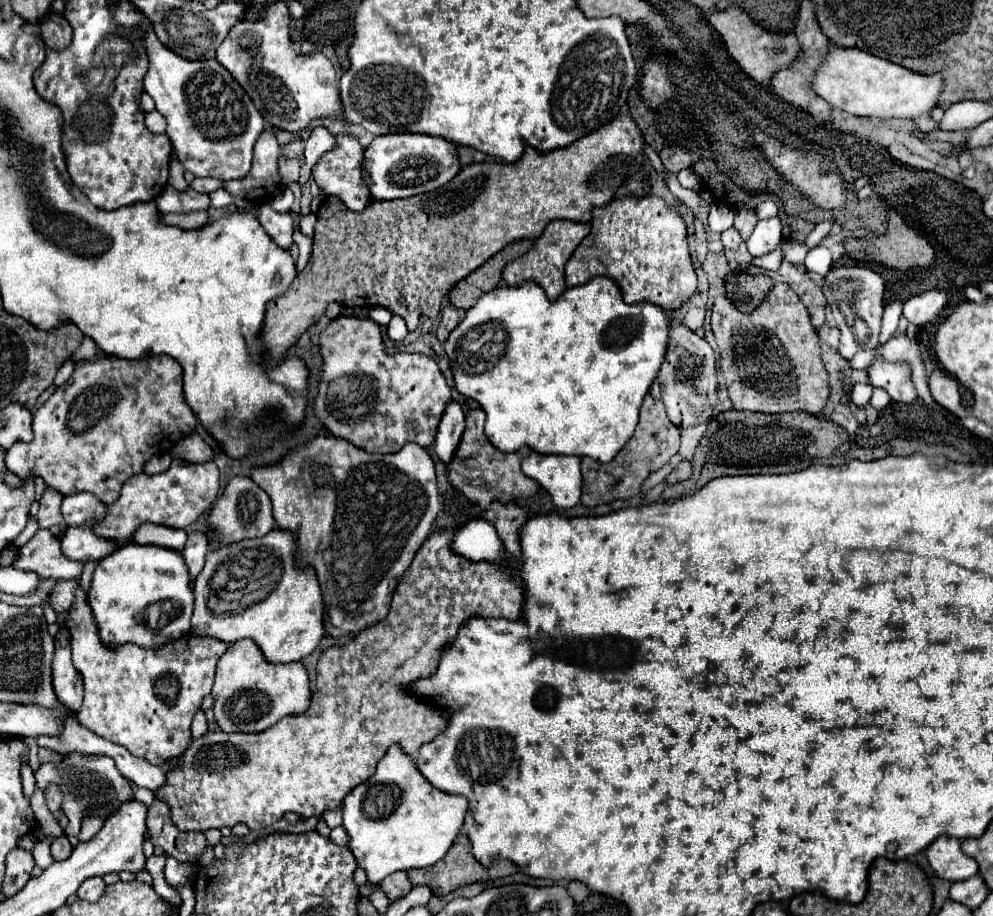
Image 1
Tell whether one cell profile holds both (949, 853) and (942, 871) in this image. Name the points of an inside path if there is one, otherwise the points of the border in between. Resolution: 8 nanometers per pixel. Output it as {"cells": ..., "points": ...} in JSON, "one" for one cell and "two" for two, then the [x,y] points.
{"cells":"one","points":[[942,861]]}

